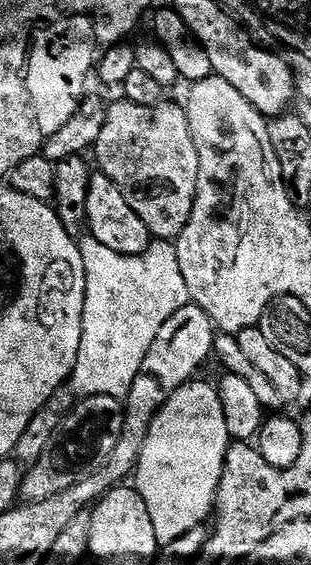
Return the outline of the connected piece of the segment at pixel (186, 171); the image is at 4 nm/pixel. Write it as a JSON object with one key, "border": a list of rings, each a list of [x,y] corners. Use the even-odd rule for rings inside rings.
{"border":[[[117,100],[117,104],[107,105],[106,122],[94,137],[99,171],[118,185],[157,241],[174,242],[190,222],[200,173],[187,111],[169,102],[151,108]]]}

